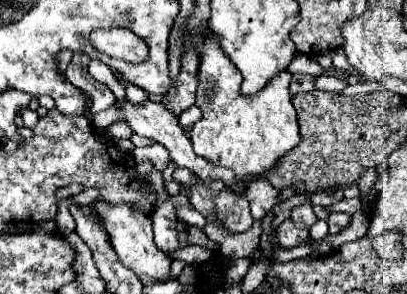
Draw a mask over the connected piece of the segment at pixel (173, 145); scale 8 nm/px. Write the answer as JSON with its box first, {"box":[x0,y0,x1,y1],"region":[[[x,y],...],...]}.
{"box":[117,101,233,189],"region":[[[123,101],[123,103],[117,103],[123,107],[123,117],[127,119],[129,127],[133,129],[133,133],[137,135],[143,135],[143,137],[151,137],[155,139],[157,143],[161,143],[163,147],[167,147],[167,151],[171,153],[171,159],[177,167],[187,167],[191,169],[201,181],[205,183],[213,183],[213,181],[223,181],[225,187],[229,189],[229,183],[233,183],[233,171],[229,171],[227,167],[213,167],[213,163],[209,163],[209,159],[199,159],[199,155],[195,155],[193,151],[193,143],[191,139],[185,135],[185,129],[179,125],[179,117],[177,115],[171,115],[169,109],[165,109],[161,103],[145,103],[141,107],[129,103],[129,101]]]}

